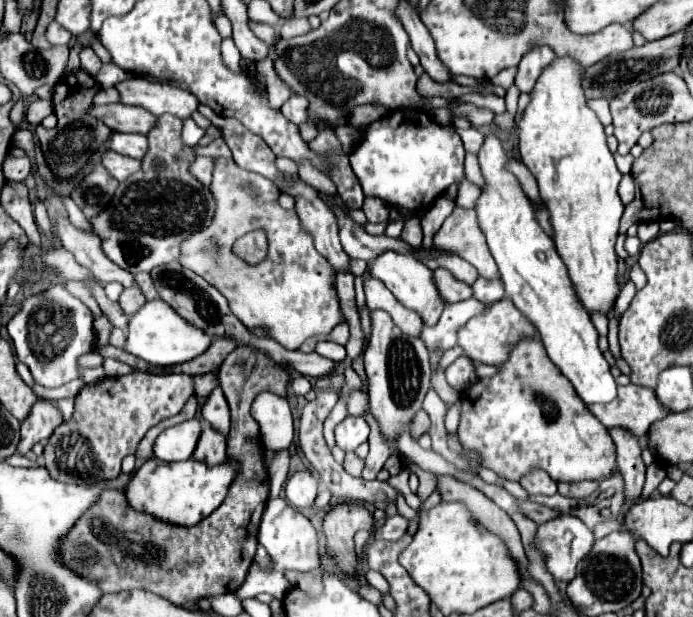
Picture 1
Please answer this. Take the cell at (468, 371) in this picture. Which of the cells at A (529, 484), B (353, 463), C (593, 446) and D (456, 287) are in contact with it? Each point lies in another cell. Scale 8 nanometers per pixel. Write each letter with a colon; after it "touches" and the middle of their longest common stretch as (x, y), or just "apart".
A: apart
B: apart
C: touches (470, 388)
D: apart

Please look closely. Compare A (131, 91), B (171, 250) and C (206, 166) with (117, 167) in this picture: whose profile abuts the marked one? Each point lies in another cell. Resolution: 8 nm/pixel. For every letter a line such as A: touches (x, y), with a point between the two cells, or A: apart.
A: apart
B: touches (133, 173)
C: apart

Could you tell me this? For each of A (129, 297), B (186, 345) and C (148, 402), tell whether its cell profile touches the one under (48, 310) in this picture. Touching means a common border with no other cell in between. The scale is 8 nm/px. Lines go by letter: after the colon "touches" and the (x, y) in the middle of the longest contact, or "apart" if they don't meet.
A: apart
B: apart
C: touches (95, 381)

